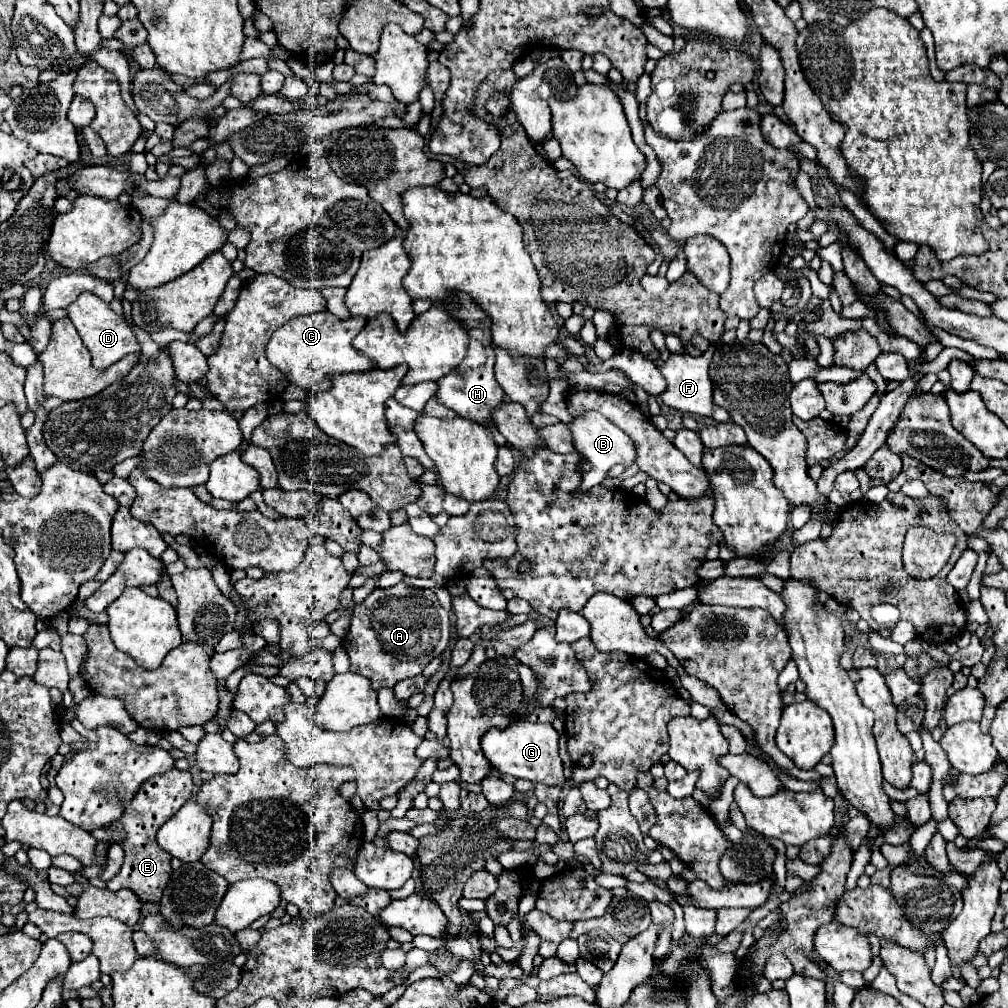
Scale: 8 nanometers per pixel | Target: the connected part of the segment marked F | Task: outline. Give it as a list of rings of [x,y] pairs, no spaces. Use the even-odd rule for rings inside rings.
[[[709,348],[703,356],[677,356],[671,354],[669,360],[661,366],[661,374],[667,380],[667,392],[661,394],[661,400],[681,412],[711,416],[713,414],[713,384],[709,380],[709,360],[717,348]]]

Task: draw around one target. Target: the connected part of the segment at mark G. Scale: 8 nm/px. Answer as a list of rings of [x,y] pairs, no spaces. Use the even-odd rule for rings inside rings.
[[[509,724],[505,730],[491,728],[483,740],[483,752],[487,760],[493,764],[495,770],[503,774],[511,774],[515,778],[525,778],[531,780],[533,784],[547,784],[547,786],[563,786],[565,776],[563,776],[563,762],[559,758],[559,734],[551,724]]]

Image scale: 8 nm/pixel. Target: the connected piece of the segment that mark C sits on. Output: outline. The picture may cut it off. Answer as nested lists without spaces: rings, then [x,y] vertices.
[[[317,312],[309,316],[297,316],[273,332],[267,344],[267,358],[295,384],[311,394],[321,394],[331,388],[333,374],[351,374],[351,372],[369,372],[375,368],[375,362],[365,354],[357,352],[351,346],[351,340],[367,324],[365,318],[339,320],[331,312]]]

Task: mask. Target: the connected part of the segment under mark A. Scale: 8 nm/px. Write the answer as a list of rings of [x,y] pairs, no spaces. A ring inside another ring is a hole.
[[[397,584],[393,588],[373,590],[353,610],[349,634],[343,638],[351,658],[349,670],[365,676],[373,690],[381,690],[385,686],[393,688],[397,682],[421,674],[449,642],[449,614],[441,608],[435,594],[427,590],[427,606],[415,604],[415,598],[417,590],[409,592],[405,584]]]

